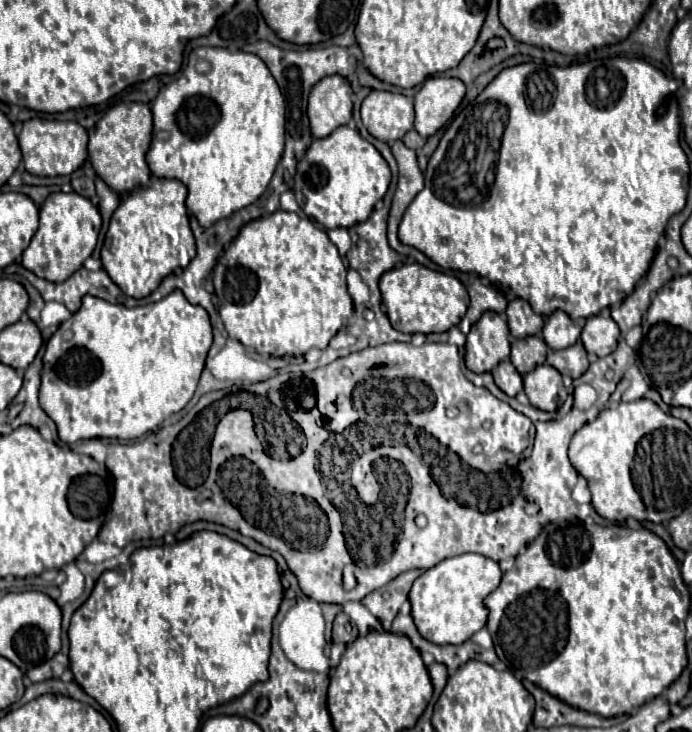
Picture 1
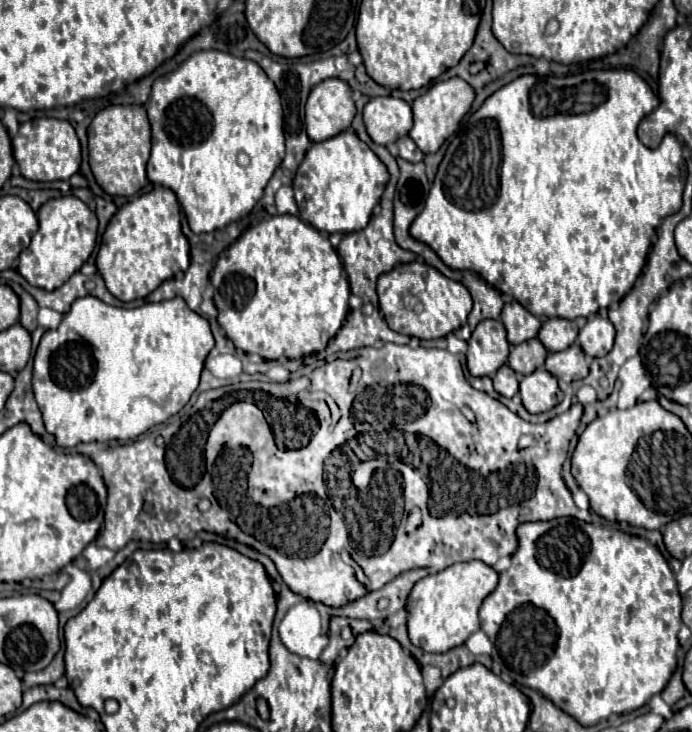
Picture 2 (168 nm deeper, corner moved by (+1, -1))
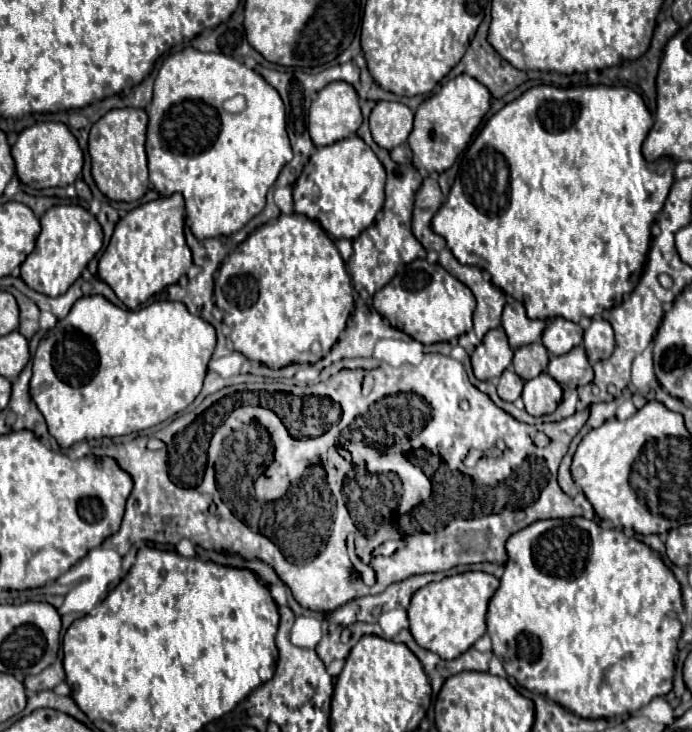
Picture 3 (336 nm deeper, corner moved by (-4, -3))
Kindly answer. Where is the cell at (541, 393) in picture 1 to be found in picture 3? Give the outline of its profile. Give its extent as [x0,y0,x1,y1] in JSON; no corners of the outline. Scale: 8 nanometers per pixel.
[523,373,563,415]

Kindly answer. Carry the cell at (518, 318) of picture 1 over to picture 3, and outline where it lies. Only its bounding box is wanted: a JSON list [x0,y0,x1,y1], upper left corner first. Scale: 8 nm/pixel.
[503,303,545,349]

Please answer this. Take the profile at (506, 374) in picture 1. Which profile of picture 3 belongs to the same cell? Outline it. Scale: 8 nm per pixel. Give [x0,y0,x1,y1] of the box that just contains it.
[497,369,523,401]

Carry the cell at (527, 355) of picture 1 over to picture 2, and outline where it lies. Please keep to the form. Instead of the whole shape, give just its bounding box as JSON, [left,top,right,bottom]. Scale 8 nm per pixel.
[508,339,546,375]

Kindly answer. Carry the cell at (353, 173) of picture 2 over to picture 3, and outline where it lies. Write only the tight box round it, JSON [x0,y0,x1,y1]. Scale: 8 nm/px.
[293,135,385,239]

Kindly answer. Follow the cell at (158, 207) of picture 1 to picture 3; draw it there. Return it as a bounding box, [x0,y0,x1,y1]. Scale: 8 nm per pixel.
[99,195,193,309]

